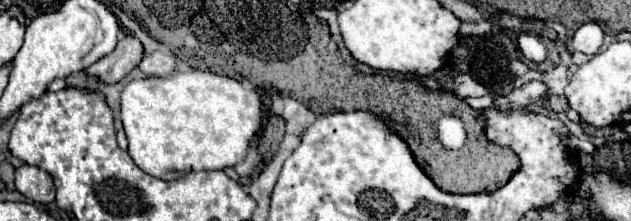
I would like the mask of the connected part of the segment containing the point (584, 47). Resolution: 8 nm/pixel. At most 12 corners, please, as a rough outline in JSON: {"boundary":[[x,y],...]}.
{"boundary":[[598,23],[574,31],[572,49],[594,55],[604,41]]}

